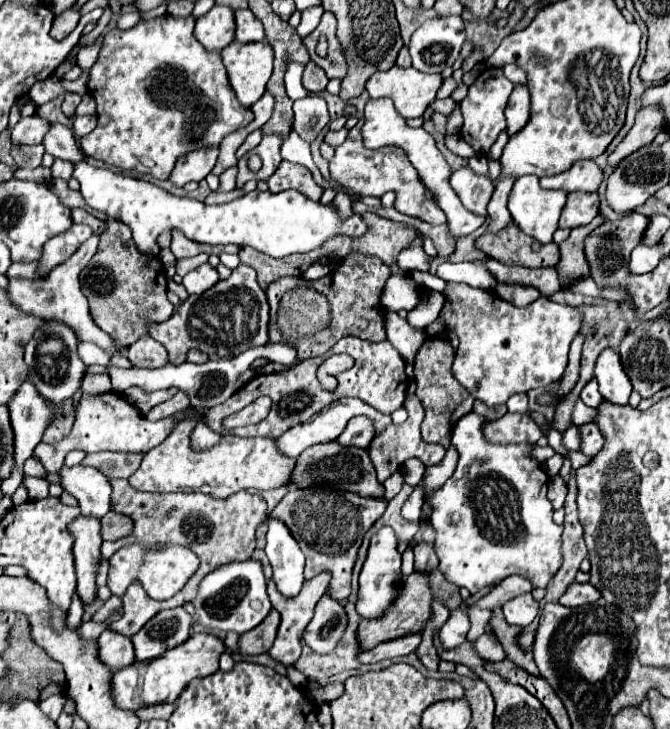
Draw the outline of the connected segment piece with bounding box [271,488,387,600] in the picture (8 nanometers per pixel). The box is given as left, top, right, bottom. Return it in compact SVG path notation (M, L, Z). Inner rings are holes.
M291 490L271 512L273 518L279 518L287 524L295 540L301 544L301 550L307 558L305 578L313 578L323 570L333 574L329 590L333 598L347 600L351 594L351 576L361 548L365 532L383 516L387 508L385 498L363 498L353 492L333 492L333 490Z

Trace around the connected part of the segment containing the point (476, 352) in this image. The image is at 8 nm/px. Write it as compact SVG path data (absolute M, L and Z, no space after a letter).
M447 282L445 286L445 304L439 314L447 330L453 330L459 336L459 348L453 362L453 376L469 390L469 394L487 406L505 404L509 396L517 392L529 392L533 388L545 388L551 382L559 380L567 368L567 354L573 338L581 326L581 312L571 306L557 304L549 298L537 298L525 308L517 308L503 298L497 298L491 290L473 288L469 284Z

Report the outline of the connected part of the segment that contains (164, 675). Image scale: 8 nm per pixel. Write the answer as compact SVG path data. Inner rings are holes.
M191 634L181 646L167 650L161 658L153 658L153 662L135 662L133 666L125 666L125 670L111 670L113 702L117 708L133 712L141 706L173 704L193 678L203 678L219 670L219 656L223 650L225 644L213 634Z

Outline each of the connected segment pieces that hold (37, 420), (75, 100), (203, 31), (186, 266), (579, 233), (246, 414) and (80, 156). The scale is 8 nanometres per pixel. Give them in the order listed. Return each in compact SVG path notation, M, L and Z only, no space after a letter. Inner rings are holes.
M25 380L17 394L13 394L13 398L9 400L9 414L11 414L11 424L13 424L13 432L15 432L15 470L11 474L11 478L3 480L1 484L1 492L5 496L13 496L15 490L23 484L23 462L33 456L35 446L41 442L41 436L47 428L47 424L51 422L51 408L45 408L45 398L41 398L41 394L37 394L37 388Z
M67 92L65 94L65 100L63 100L63 112L67 118L73 118L73 112L77 108L77 104L81 102L81 96L75 94L75 92Z
M213 6L205 16L197 18L195 38L209 50L221 52L235 40L235 20L229 6Z
M199 254L199 256L193 256L193 258L179 258L177 260L177 274L185 276L189 270L195 270L197 266L205 264L207 260L209 260L209 254Z
M595 218L591 224L581 226L581 228L573 228L571 236L559 244L561 250L561 260L559 260L559 278L563 288L567 286L567 282L581 278L581 276L589 276L589 266L583 254L583 240L589 232L593 232L599 224L603 224L603 218ZM563 272L579 272L579 274L563 274Z
M261 396L257 400L253 400L251 404L245 406L243 410L231 414L229 418L223 420L223 428L231 430L237 426L247 426L247 424L257 424L263 418L266 418L271 410L272 401L267 396Z
M53 124L51 130L47 132L43 146L49 154L53 154L55 158L61 160L69 160L69 162L81 162L87 160L87 156L79 150L79 144L71 132L71 128L63 126L63 124Z

